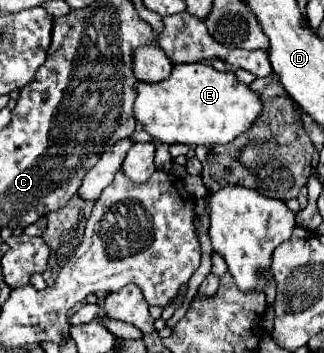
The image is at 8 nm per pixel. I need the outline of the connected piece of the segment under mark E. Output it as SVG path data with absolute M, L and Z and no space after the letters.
M180 63L174 65L168 79L162 83L136 83L136 101L134 101L134 119L142 123L144 131L162 143L184 143L184 145L214 145L230 143L234 137L244 133L250 123L260 113L260 99L248 85L240 83L234 73L216 71L208 63Z

